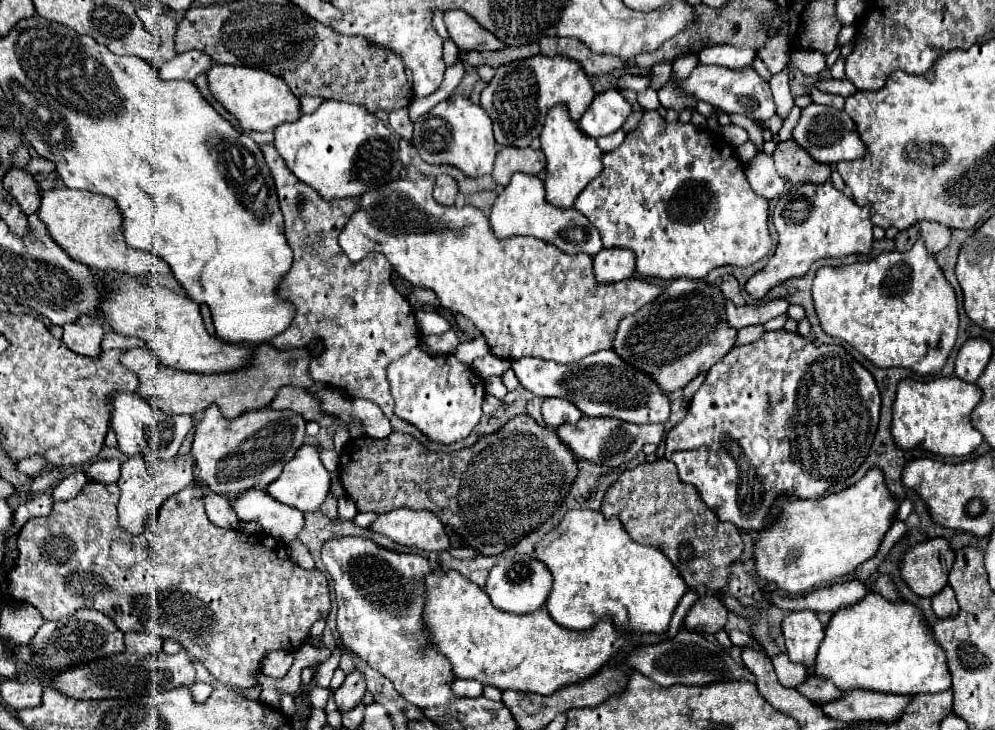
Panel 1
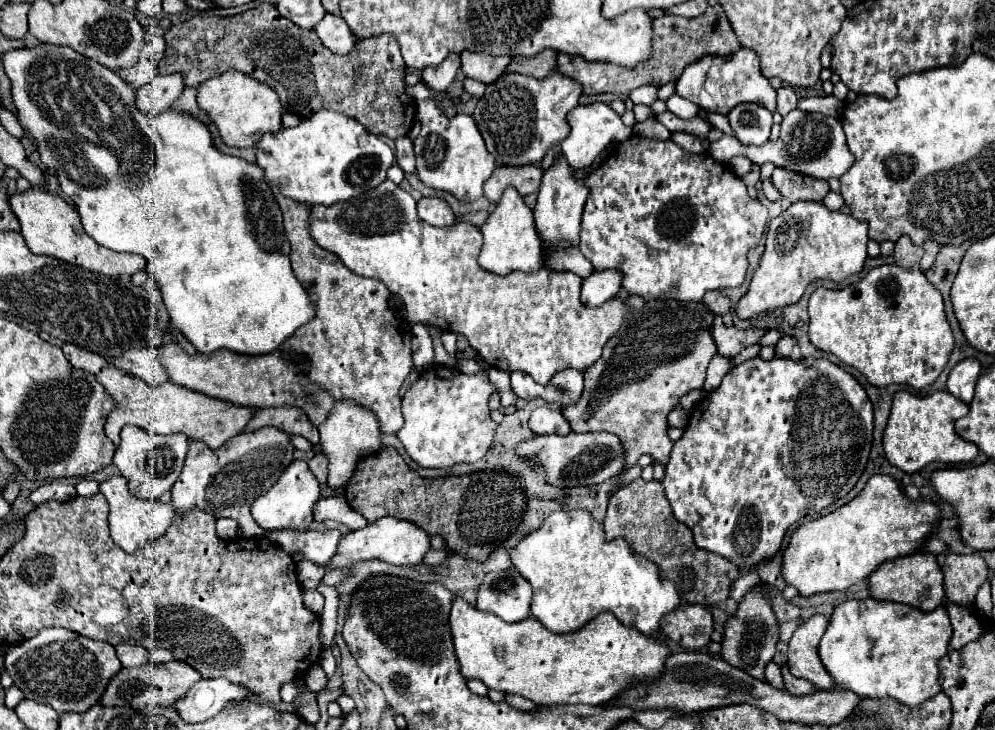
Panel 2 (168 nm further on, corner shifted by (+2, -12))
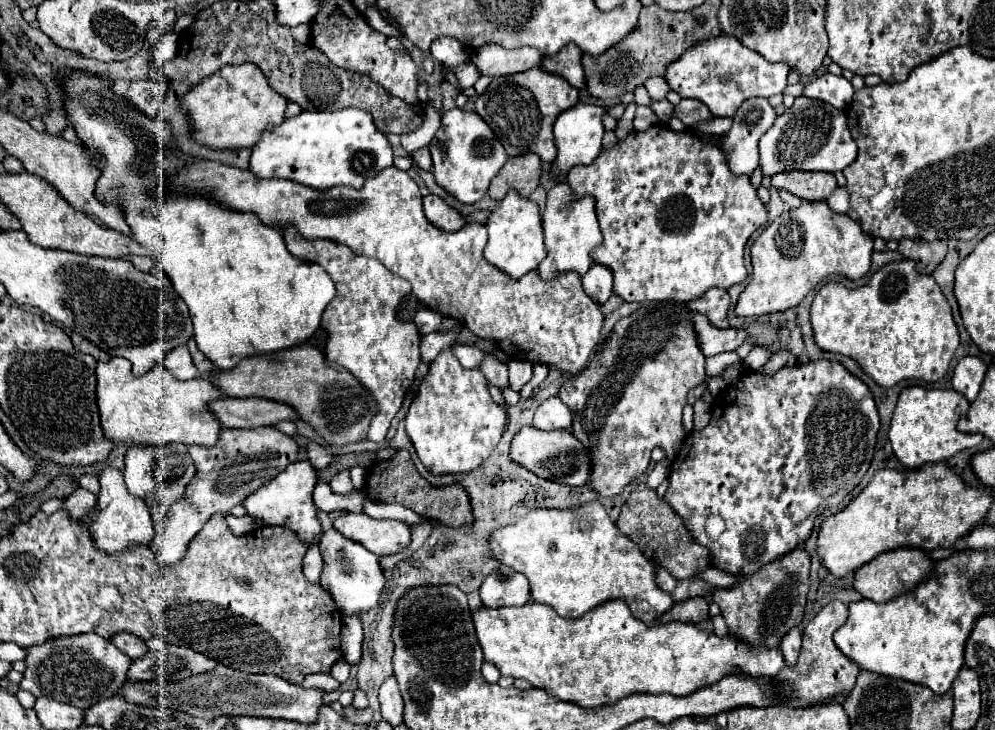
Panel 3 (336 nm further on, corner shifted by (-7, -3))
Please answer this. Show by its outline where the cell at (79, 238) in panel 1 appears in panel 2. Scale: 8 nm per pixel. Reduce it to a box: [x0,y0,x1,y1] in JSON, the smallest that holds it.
[8,188,146,276]

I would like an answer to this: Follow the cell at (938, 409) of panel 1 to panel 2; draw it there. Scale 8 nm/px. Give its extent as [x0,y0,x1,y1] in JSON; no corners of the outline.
[882,390,978,474]

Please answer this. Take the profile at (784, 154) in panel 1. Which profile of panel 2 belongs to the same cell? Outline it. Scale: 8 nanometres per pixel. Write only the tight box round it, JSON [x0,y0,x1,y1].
[772,168,830,202]

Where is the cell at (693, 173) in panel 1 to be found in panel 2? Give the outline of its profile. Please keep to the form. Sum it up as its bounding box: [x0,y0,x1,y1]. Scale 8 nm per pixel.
[580,134,768,302]

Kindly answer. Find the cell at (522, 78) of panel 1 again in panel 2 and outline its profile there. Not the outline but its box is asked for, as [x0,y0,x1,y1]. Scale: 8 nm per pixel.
[474,70,580,166]

